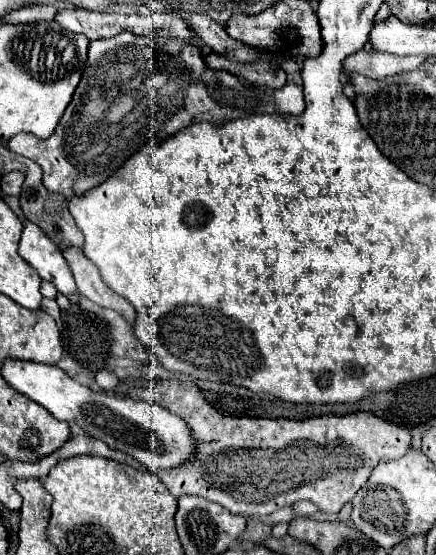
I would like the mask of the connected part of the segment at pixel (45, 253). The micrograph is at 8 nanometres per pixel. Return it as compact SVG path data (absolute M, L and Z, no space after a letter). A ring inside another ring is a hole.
M24 221L22 237L18 243L18 253L24 261L28 261L44 281L56 285L56 289L64 295L76 291L76 283L70 271L70 265L62 257L58 245L50 241L50 237L32 221Z

